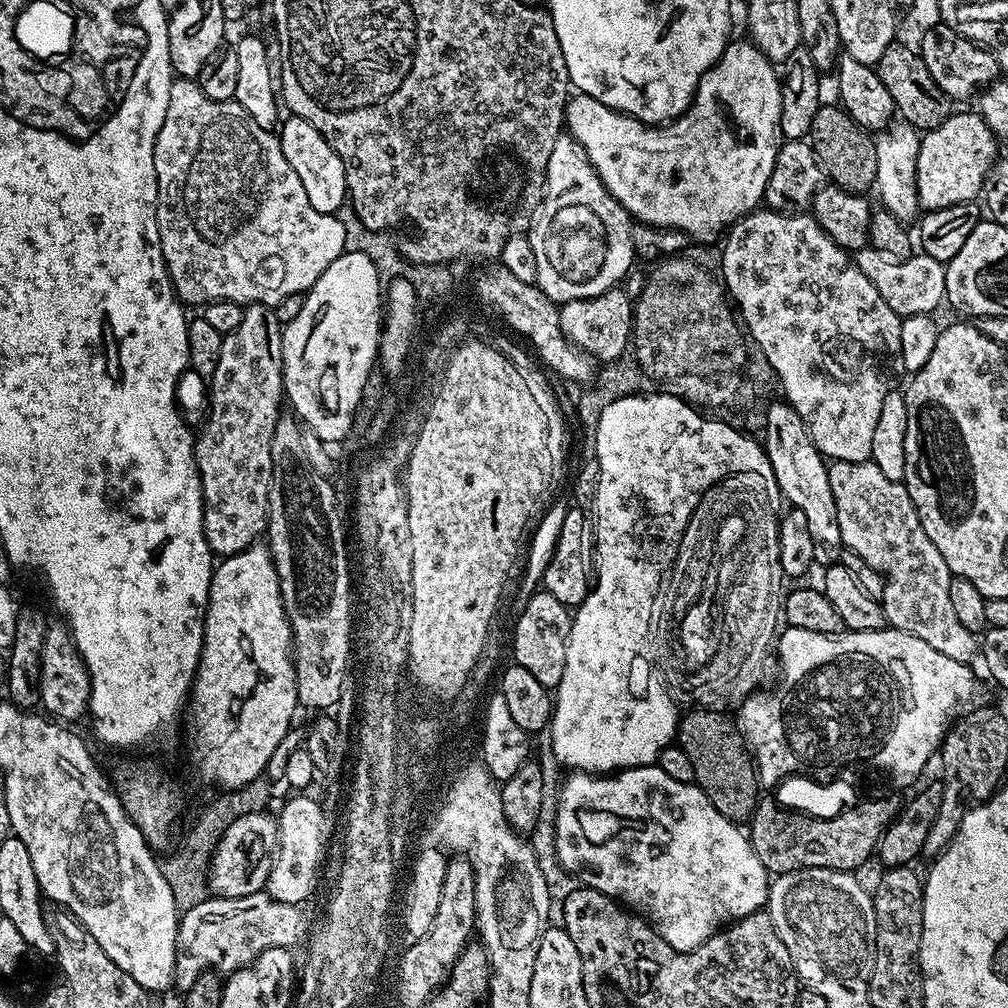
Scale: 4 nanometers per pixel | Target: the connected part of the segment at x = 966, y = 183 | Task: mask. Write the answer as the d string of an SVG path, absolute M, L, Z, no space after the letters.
M979 111L958 112L920 137L917 160L917 197L924 210L954 207L975 201L981 195L988 171L998 159L998 141Z

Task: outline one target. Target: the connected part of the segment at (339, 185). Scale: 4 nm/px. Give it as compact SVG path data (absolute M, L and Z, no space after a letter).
M289 115L287 119L288 124L281 123L278 128L282 154L286 154L286 162L290 162L294 174L298 174L302 187L306 189L306 198L310 198L310 206L314 206L314 210L319 212L334 214L348 196L342 158L338 158L330 142L326 142L326 138L322 138L322 134L318 134L318 130L314 130L310 122L293 115Z

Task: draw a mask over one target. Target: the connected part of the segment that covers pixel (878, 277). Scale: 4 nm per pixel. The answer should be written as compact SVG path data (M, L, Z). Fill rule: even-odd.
M867 246L855 251L852 257L862 274L874 283L886 304L902 318L929 315L945 301L945 263L926 254L918 252L907 259L895 260L887 257L884 250Z

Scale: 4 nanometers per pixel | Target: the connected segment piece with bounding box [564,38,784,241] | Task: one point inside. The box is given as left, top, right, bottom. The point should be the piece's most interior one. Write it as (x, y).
(701, 173)

